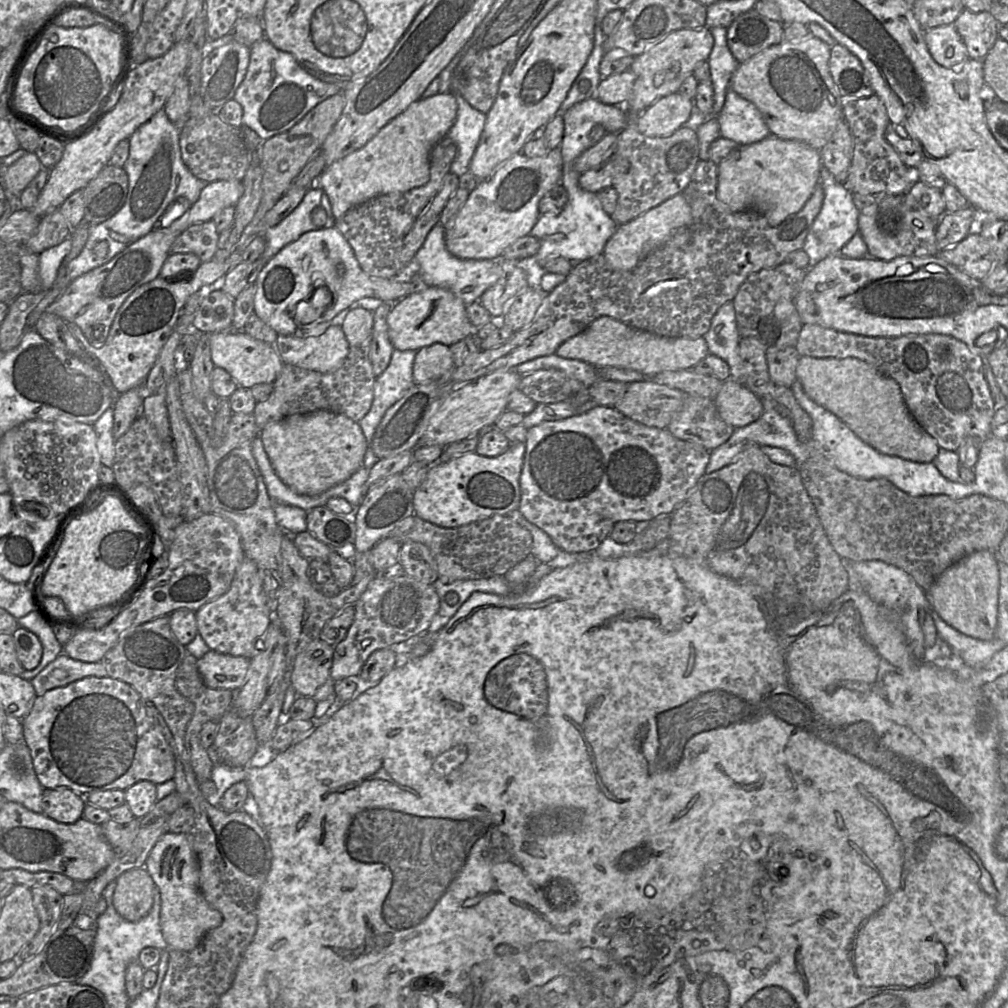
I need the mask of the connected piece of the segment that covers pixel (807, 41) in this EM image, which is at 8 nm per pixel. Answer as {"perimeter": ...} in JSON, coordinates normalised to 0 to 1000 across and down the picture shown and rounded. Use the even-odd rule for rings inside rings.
{"perimeter":[[[801,35],[795,41],[779,41],[766,45],[733,63],[724,85],[735,96],[746,101],[755,111],[765,134],[778,139],[797,141],[813,150],[836,119],[838,99],[833,94],[822,70],[824,47],[814,39]]]}

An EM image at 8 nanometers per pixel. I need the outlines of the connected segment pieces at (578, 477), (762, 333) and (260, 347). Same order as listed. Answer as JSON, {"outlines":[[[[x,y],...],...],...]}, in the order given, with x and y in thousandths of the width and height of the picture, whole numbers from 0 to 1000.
{"outlines":[[[[591,403],[584,408],[564,415],[551,418],[540,418],[523,426],[521,450],[516,471],[516,499],[514,506],[528,520],[535,523],[547,534],[548,538],[558,547],[583,548],[591,545],[604,532],[609,520],[613,517],[643,518],[655,510],[666,511],[699,470],[703,458],[704,447],[684,438],[669,434],[662,425],[643,424],[626,417],[612,408],[609,404]]],[[[783,260],[744,272],[726,298],[734,333],[751,336],[759,349],[789,344],[797,322],[789,297],[799,273],[800,267]]],[[[230,326],[204,331],[207,331],[212,363],[227,369],[237,384],[249,385],[258,380],[272,380],[276,375],[282,360],[272,342],[255,337],[239,327]]]]}

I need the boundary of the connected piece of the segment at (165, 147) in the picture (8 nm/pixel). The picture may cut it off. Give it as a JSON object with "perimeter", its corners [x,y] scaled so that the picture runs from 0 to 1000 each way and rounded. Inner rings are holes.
{"perimeter":[[[162,107],[152,114],[146,121],[138,125],[128,137],[128,154],[122,164],[127,174],[127,192],[122,205],[110,216],[97,222],[89,223],[88,234],[78,253],[69,259],[67,272],[69,279],[108,260],[114,253],[122,249],[127,243],[149,230],[164,207],[178,195],[184,195],[188,202],[193,201],[200,188],[209,181],[204,181],[193,176],[183,163],[178,145],[179,124],[171,122]],[[104,239],[107,242],[105,254],[97,255],[92,246]]]}

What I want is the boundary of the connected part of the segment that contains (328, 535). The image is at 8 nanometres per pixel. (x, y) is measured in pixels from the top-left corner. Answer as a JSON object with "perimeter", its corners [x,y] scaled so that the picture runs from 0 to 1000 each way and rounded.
{"perimeter":[[[323,502],[305,507],[305,527],[330,545],[351,541],[353,533],[352,510],[333,510]]]}

